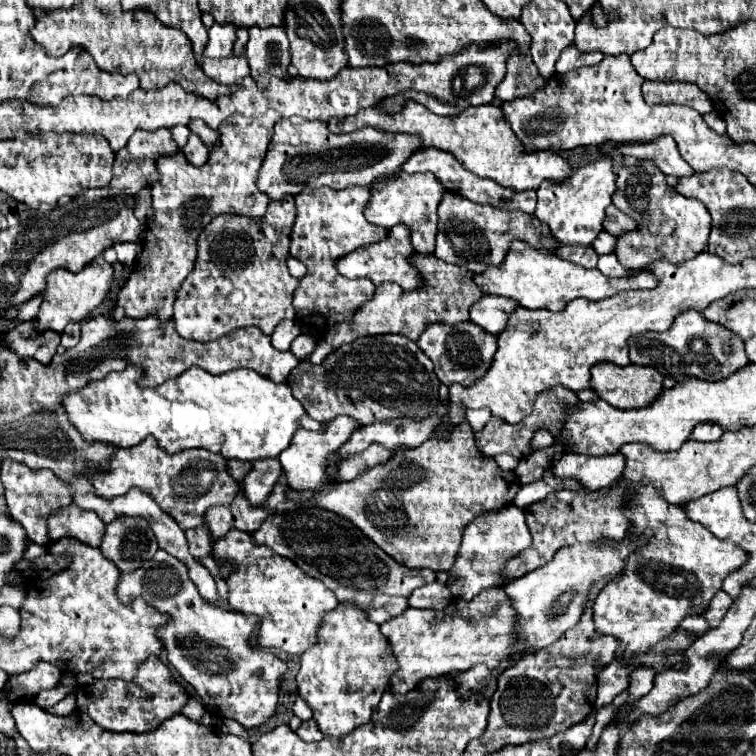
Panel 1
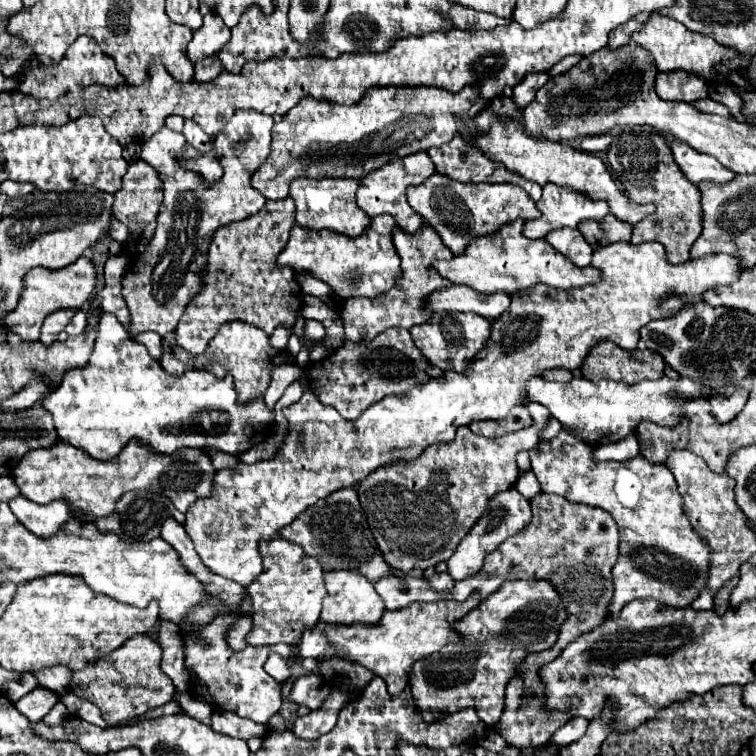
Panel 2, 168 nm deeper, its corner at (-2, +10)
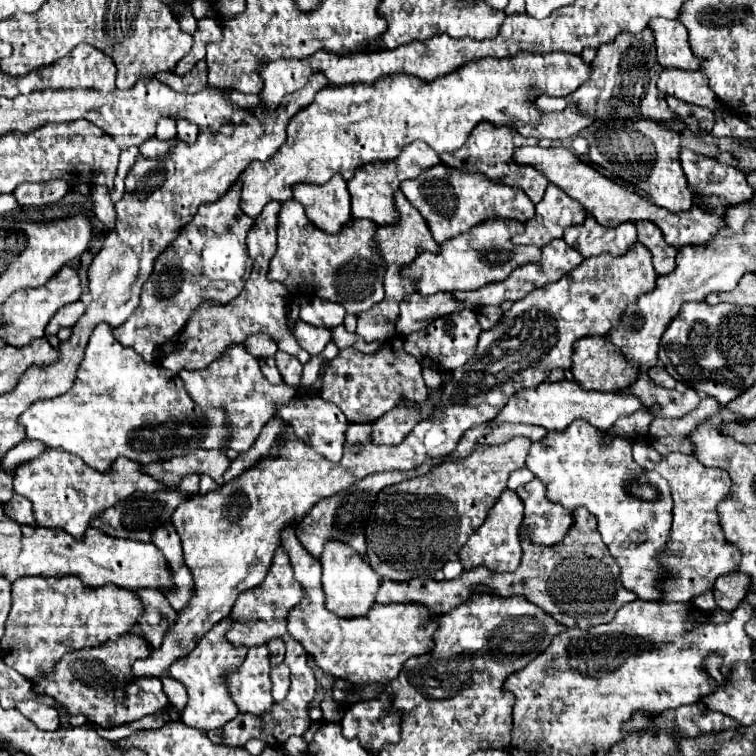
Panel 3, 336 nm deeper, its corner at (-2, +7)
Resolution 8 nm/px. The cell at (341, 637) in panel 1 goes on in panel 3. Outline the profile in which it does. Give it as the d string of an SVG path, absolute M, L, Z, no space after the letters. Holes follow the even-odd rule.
M329 541L325 545L321 567L323 567L323 591L327 609L347 619L367 615L371 605L375 603L375 593L381 585L381 575L377 575L349 545L341 541Z

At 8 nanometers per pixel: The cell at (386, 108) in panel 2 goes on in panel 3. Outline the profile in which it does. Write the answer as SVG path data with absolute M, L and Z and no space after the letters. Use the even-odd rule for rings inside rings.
M519 53L517 57L511 57L511 59L488 57L481 59L481 61L471 61L467 63L463 69L457 69L455 73L451 73L451 75L447 75L447 77L439 77L439 81L431 81L431 83L419 81L417 77L395 75L395 77L381 77L379 81L375 81L375 85L347 85L347 87L343 87L343 89L335 89L335 87L321 89L321 91L315 95L315 101L313 101L311 105L307 105L307 109L301 109L299 113L295 113L295 117L291 117L291 121L289 121L289 125L287 125L287 141L279 147L279 151L277 151L271 159L267 159L267 161L253 161L253 163L243 171L243 177L241 177L241 183L243 183L243 187L241 187L241 209L243 209L249 217L255 219L269 201L281 201L281 203L283 203L283 201L291 199L291 189L293 189L293 185L297 185L297 183L315 183L315 185L321 185L321 183L327 183L335 173L339 173L343 179L349 181L349 179L355 175L355 171L361 169L363 165L367 165L367 163L391 161L391 159L399 157L399 153L403 151L403 147L416 139L429 143L429 146L433 147L437 153L445 153L445 151L453 153L455 149L459 149L459 147L467 141L469 133L473 131L473 127L475 127L479 121L491 121L491 123L495 123L495 125L509 125L509 127L513 127L517 133L521 133L521 135L525 135L525 137L537 137L537 139L569 139L569 137L575 137L581 129L585 129L587 125L591 125L595 119L585 117L585 115L579 115L579 113L577 113L575 109L571 109L571 107L567 107L567 109L561 111L561 113L541 115L541 113L537 113L533 99L539 97L539 95L543 95L543 93L547 93L547 95L557 95L557 97L571 95L581 83L585 83L585 81L589 79L589 73L591 73L589 65L583 63L581 57L575 57L575 55L567 55L567 53L547 53L547 55ZM531 87L537 87L537 91L535 91L535 93L529 93ZM423 99L425 99L425 101L423 101ZM431 99L439 99L439 105L441 105L441 107L431 105Z

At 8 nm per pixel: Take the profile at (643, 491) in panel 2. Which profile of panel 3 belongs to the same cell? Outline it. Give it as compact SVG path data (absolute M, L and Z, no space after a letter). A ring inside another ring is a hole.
M573 421L567 429L563 429L563 433L547 433L543 441L533 443L525 465L545 483L549 501L559 503L569 511L581 505L597 517L601 537L621 567L623 587L633 591L639 599L659 601L661 585L669 577L667 569L663 569L659 563L659 553L667 549L667 537L671 535L671 489L667 481L659 477L659 473L645 471L635 463L631 455L631 441L619 435L603 433L591 427L587 421Z

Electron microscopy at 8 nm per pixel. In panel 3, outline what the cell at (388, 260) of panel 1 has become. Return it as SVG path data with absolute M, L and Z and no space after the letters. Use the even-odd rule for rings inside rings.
M285 201L279 213L279 237L277 237L277 253L271 259L267 277L271 281L281 281L291 295L295 297L321 297L327 301L341 303L347 313L361 313L383 301L383 275L385 275L385 259L379 253L379 245L375 243L377 225L367 219L353 219L343 227L337 235L327 235L317 229L305 215L303 205L297 201Z

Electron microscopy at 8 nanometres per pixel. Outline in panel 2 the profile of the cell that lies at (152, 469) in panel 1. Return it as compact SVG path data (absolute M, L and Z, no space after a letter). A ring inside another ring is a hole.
M55 442L49 448L37 448L27 452L13 470L13 482L21 494L35 504L49 504L53 500L65 500L71 512L77 512L81 524L95 522L115 510L115 502L129 490L151 490L173 500L179 512L185 512L197 498L209 498L215 470L207 454L197 448L183 448L173 456L157 456L137 442L129 442L117 458L111 462L91 462L87 454L67 446L67 442Z

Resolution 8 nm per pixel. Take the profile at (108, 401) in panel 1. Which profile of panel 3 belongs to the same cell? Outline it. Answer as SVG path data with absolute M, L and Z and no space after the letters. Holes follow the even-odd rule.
M99 323L89 339L85 359L77 371L77 379L73 387L51 401L35 401L21 415L21 423L25 425L27 439L37 439L47 447L57 447L79 455L89 467L97 471L109 471L113 461L123 455L141 465L149 465L155 461L167 461L171 457L179 457L191 453L195 449L225 449L229 441L229 427L225 409L219 407L201 407L191 399L185 391L185 385L179 377L173 377L169 369L159 363L147 363L135 349L123 347L115 337L113 329L107 323Z

